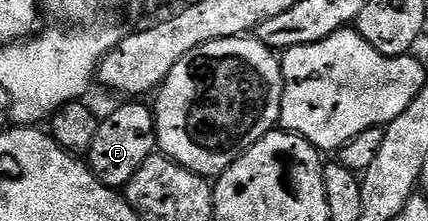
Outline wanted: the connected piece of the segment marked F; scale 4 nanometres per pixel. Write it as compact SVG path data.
M126 101L123 107L118 107L110 116L103 118L96 129L96 141L92 141L92 149L88 156L88 166L90 172L95 175L105 187L113 187L115 189L125 188L128 181L132 181L132 173L136 173L136 169L140 169L140 165L144 165L144 161L148 161L148 157L155 154L158 146L158 138L156 137L156 125L154 124L154 113L149 106L146 107L142 101Z

